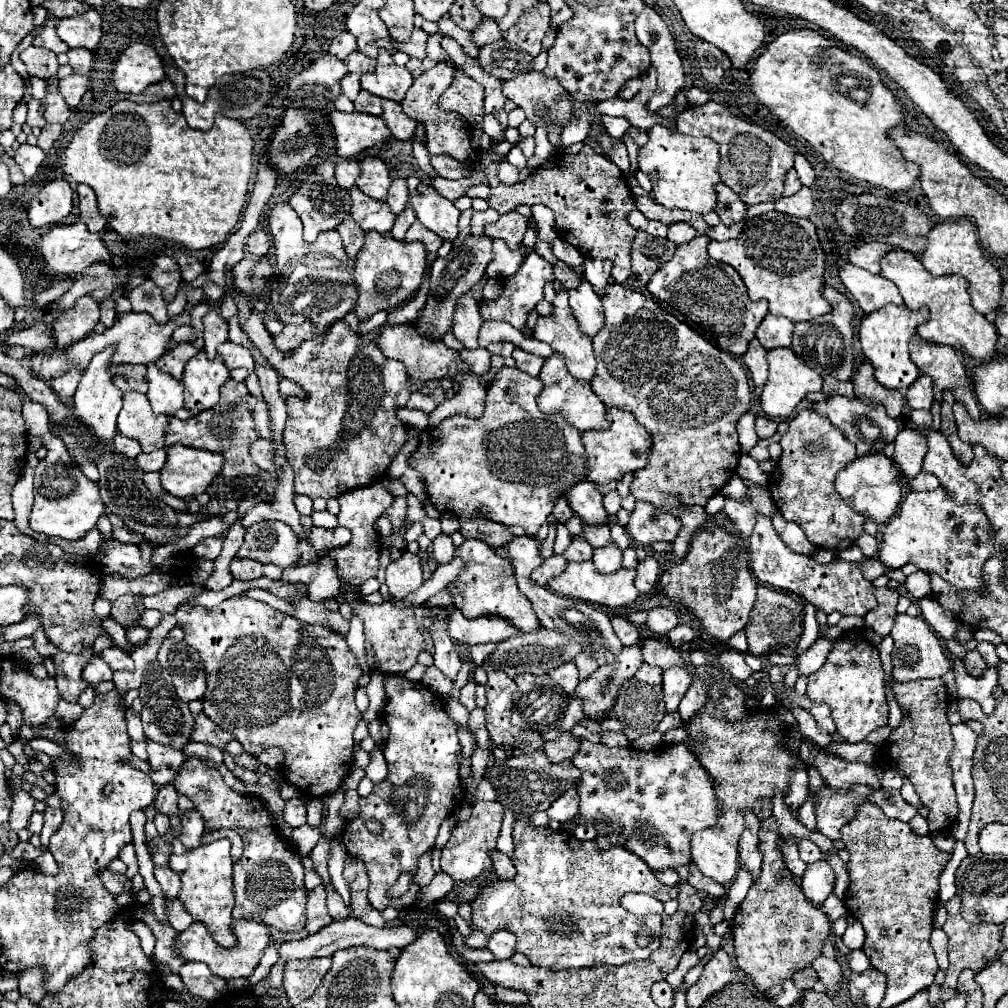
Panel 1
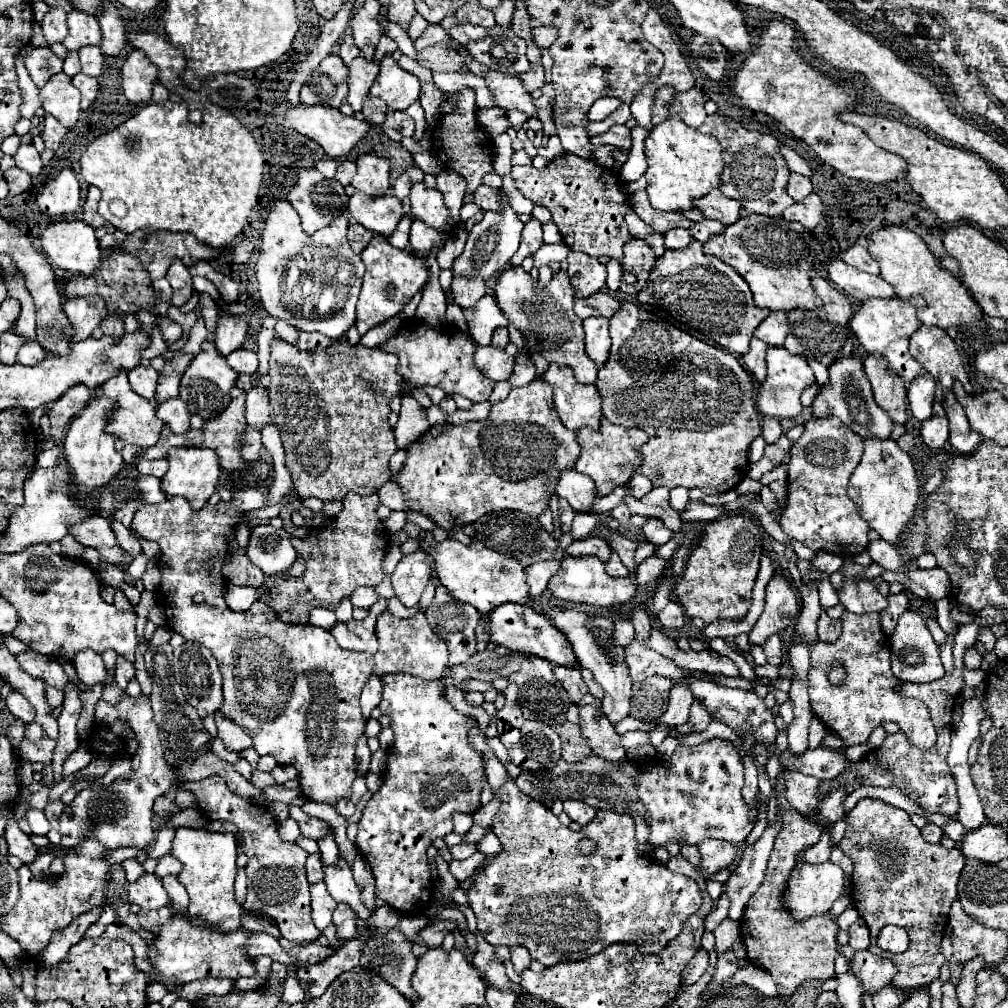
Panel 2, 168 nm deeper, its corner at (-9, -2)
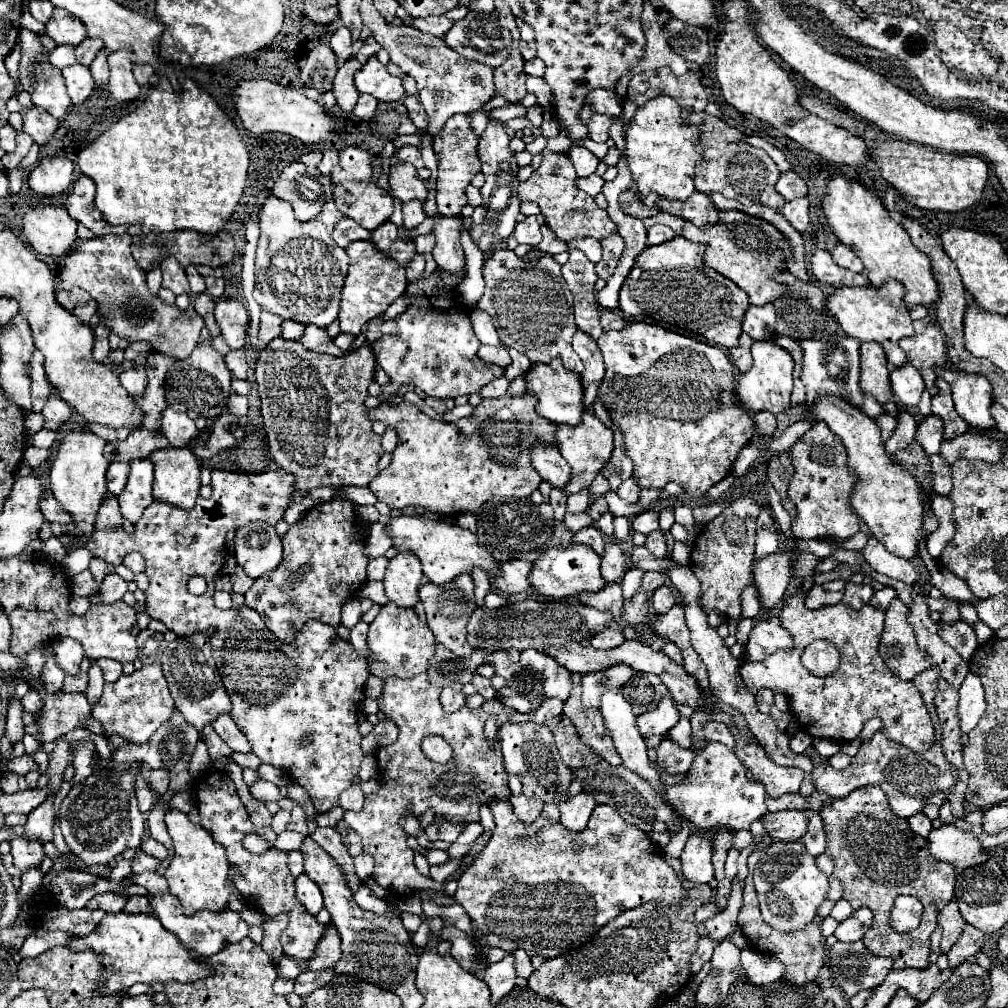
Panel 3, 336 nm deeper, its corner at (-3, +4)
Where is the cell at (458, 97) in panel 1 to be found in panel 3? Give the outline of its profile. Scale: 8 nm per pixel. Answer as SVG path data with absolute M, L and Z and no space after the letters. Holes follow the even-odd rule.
M502 106L502 108L494 108L490 114L494 116L494 120L508 122L508 120L512 120L512 118L526 116L526 108L524 108L524 106Z

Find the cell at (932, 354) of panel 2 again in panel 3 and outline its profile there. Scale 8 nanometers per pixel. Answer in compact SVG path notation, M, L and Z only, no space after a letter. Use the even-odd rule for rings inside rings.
M914 320L916 334L912 338L902 338L900 348L906 352L908 362L918 368L926 382L926 390L936 390L934 366L946 366L946 342L934 320Z

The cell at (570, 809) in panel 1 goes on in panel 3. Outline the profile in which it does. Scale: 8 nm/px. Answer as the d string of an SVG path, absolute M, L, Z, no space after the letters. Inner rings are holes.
M580 792L576 796L570 796L566 804L560 806L560 822L566 824L568 830L572 832L582 832L588 824L588 818L596 806L596 800L590 792Z

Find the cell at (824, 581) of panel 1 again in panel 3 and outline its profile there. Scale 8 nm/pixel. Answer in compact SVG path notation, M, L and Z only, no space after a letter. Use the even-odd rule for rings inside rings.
M848 582L846 584L846 590L844 590L844 598L842 598L842 602L844 604L848 604L850 608L862 608L862 606L866 606L868 604L868 600L870 600L870 596L874 594L874 590L872 590L872 586L868 586L868 584L852 584L852 582Z

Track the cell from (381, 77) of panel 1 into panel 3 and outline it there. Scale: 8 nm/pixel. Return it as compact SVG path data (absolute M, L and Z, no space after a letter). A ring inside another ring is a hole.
M372 56L362 66L362 70L354 74L354 84L358 92L370 94L382 102L396 102L396 100L402 100L406 94L402 80L396 76L390 76L386 66L380 64L376 56Z

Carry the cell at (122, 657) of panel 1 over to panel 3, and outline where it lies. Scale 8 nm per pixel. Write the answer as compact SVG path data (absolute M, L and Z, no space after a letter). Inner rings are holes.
M100 658L100 660L96 660L96 664L102 668L104 682L116 682L116 680L118 680L118 676L122 674L122 664L120 664L120 662L116 662L116 660Z

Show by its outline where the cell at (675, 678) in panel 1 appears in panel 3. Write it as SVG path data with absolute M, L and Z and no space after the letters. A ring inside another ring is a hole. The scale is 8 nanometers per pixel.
M666 696L666 698L662 698L662 702L658 704L656 710L646 712L636 718L636 728L640 730L640 734L644 738L646 736L664 736L678 720L680 720L680 714L674 706L674 700L670 700L670 696Z

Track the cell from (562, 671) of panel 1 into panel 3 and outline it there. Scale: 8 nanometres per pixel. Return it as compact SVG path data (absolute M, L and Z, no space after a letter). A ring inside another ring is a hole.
M526 650L520 654L520 664L542 674L546 698L558 698L564 702L570 696L570 688L572 688L570 672L564 666L560 666L556 660L552 660L550 656L538 650Z

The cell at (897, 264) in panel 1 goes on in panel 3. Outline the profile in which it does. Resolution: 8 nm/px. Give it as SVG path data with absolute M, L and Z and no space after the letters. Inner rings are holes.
M834 174L826 184L826 194L822 200L822 212L828 220L832 234L846 246L850 246L868 270L870 286L878 288L888 278L904 284L904 302L908 308L916 304L930 306L938 300L938 284L930 274L930 258L910 242L908 232L890 218L888 210L882 206L880 198L870 192L860 182L852 182L840 174Z

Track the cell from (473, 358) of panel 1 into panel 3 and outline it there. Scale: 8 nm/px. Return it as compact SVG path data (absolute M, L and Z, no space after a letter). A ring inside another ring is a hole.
M480 346L478 356L480 356L484 362L498 364L498 366L502 366L502 368L506 368L506 366L510 364L510 354L508 354L506 346Z

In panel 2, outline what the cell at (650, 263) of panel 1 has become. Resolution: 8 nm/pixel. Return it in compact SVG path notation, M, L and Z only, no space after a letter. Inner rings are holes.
M632 238L630 242L626 242L622 266L636 274L636 282L634 284L624 282L620 286L620 292L628 294L628 296L636 296L642 290L642 286L648 282L648 274L650 274L654 262L656 262L656 254L650 244L646 244L640 238Z

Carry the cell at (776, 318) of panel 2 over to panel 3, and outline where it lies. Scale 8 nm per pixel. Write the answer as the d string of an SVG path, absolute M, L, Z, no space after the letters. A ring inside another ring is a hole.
M772 304L764 306L748 306L744 320L742 320L742 330L752 338L752 340L772 340L774 330L776 330L776 312Z

